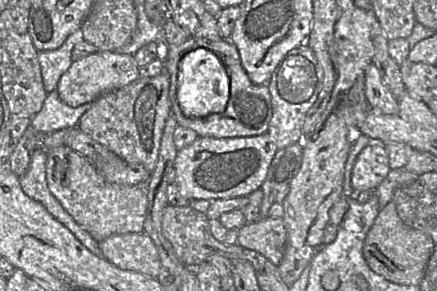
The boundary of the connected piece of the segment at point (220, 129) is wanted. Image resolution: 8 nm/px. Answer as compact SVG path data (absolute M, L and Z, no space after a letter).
M196 39L196 45L216 53L223 61L230 77L230 98L222 113L187 117L182 113L175 96L172 112L179 126L194 130L200 137L235 138L266 134L273 116L272 97L267 85L255 85L251 82L241 64L239 51L230 40Z

